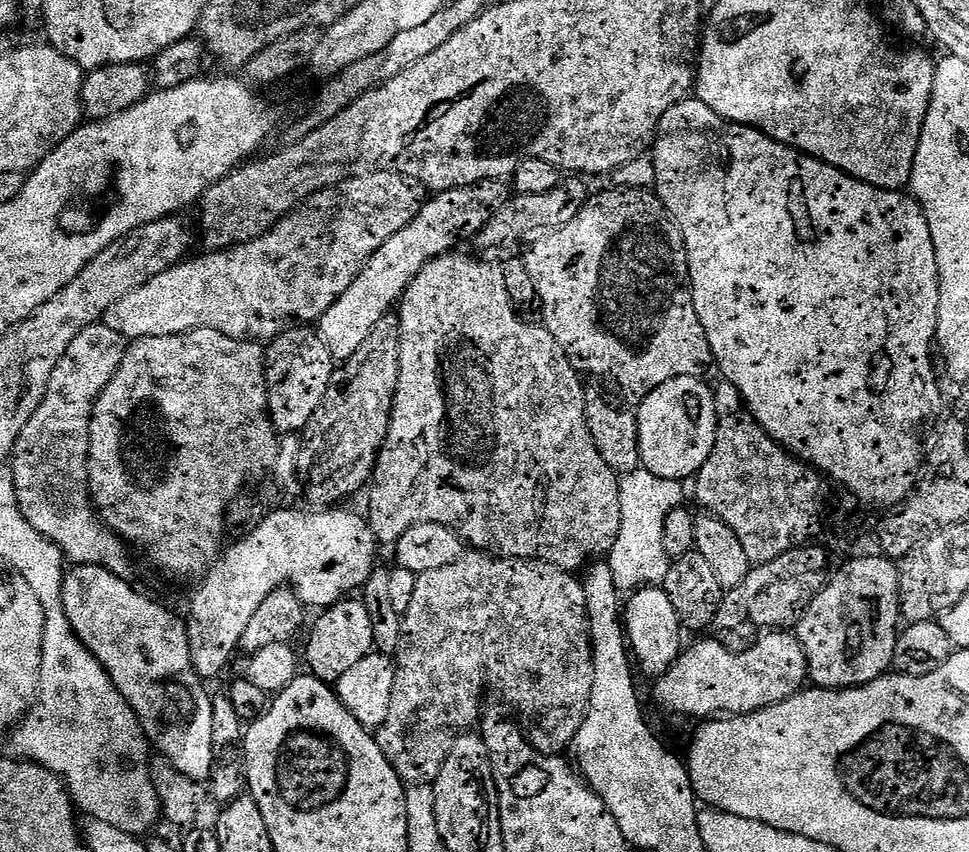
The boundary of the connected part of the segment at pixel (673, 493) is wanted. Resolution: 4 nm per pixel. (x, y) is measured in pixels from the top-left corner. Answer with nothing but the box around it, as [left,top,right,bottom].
[608,466,686,586]

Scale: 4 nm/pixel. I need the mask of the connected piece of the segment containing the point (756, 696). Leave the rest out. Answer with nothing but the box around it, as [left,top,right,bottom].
[702,629,809,716]

